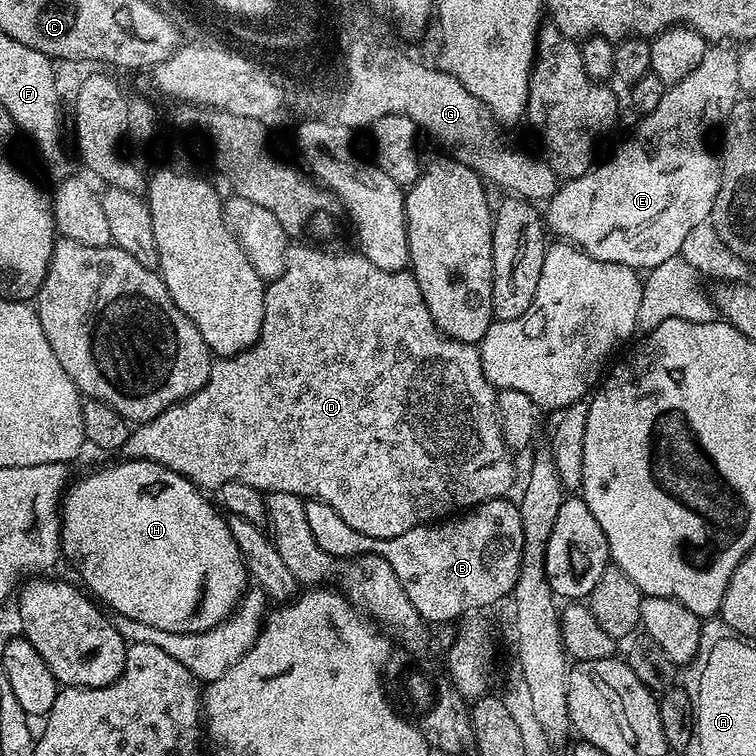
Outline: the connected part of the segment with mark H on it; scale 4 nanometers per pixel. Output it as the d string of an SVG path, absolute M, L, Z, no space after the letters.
M121 459L119 463L112 464L109 468L100 468L82 480L76 481L75 479L68 486L64 493L60 513L60 546L63 555L69 556L73 566L80 571L80 576L84 579L85 584L83 587L101 605L106 604L113 608L111 611L115 615L134 618L134 622L146 622L146 626L154 626L158 630L170 630L171 632L205 632L218 627L236 609L241 596L244 595L250 584L250 573L244 566L244 559L240 557L240 551L234 542L234 534L230 534L227 519L222 515L221 509L213 501L212 505L204 497L207 495L195 484L191 484L187 478L178 475L177 472L171 472L169 468L163 468L160 464L155 464L152 460Z

